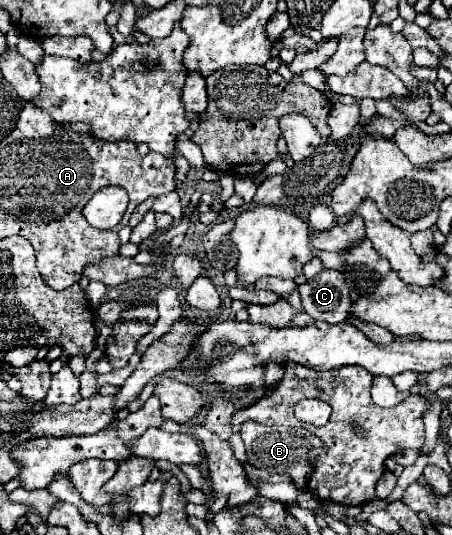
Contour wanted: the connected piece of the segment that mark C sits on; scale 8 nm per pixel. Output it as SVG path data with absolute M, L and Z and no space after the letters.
M321 270L299 286L299 294L305 312L313 320L339 324L349 316L349 288L343 282L343 274L337 270Z

